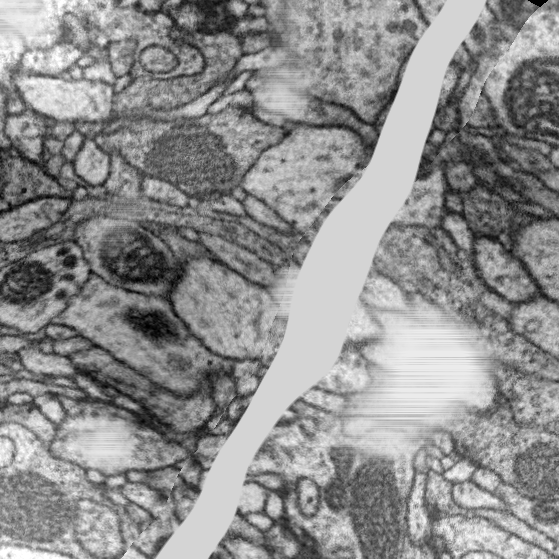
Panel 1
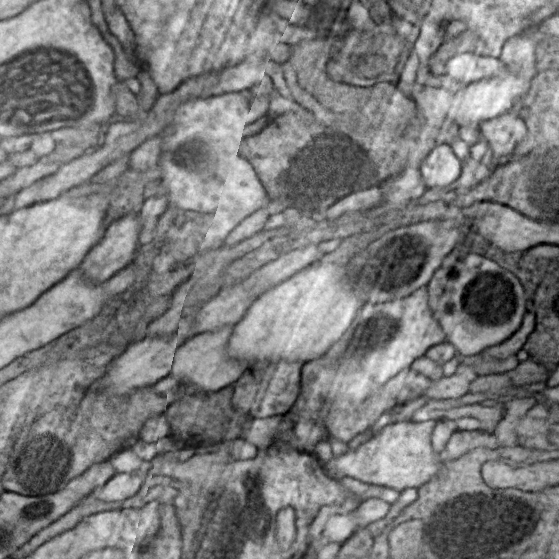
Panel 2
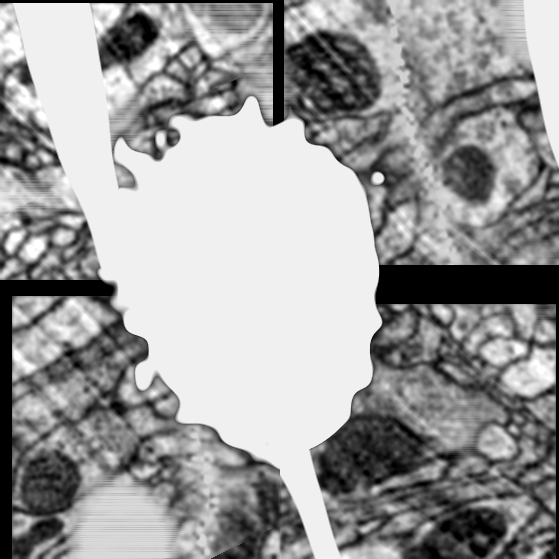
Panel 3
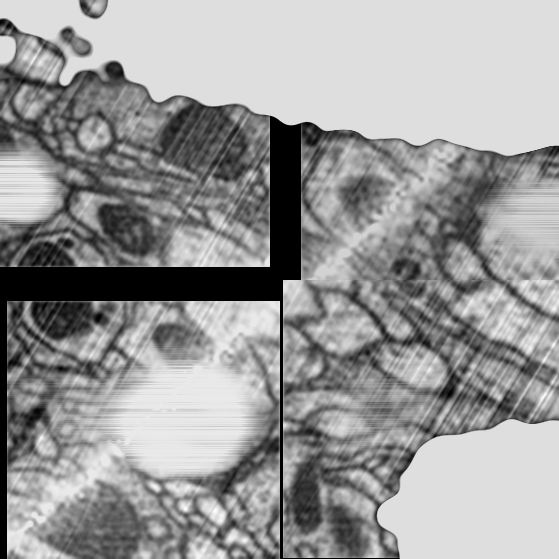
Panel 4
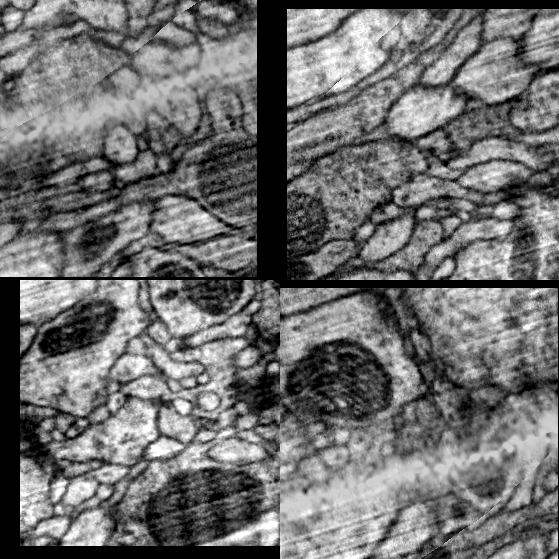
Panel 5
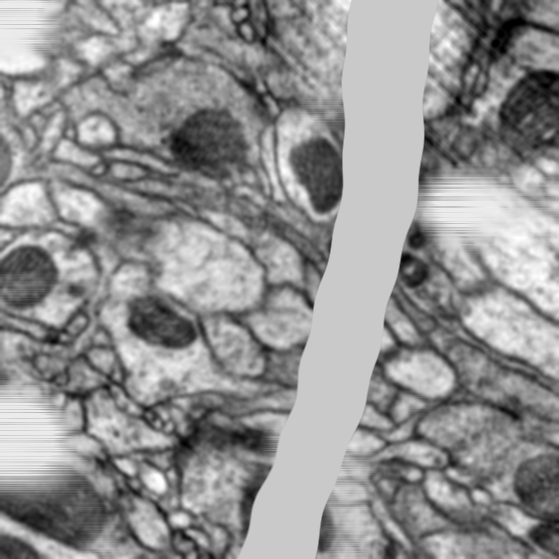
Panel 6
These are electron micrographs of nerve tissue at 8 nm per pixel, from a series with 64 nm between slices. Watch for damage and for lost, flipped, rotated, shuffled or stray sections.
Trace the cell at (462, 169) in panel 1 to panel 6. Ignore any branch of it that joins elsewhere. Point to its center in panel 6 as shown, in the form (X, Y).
(445, 166)

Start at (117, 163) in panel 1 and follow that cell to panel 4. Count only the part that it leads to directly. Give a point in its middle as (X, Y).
(117, 163)

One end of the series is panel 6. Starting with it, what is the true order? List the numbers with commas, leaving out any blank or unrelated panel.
6, 5, 4, 3, 2, 1

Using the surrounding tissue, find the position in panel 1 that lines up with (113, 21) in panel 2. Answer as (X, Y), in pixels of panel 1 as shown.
(456, 69)

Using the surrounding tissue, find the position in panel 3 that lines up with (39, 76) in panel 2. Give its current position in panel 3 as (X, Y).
(322, 64)

